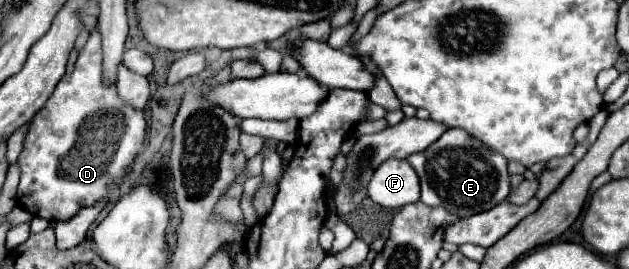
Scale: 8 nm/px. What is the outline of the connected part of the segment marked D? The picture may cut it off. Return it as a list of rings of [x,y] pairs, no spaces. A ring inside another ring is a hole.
[[[94,30],[84,46],[84,50],[80,52],[78,60],[76,60],[76,66],[74,66],[74,72],[70,76],[64,76],[56,90],[52,92],[52,96],[48,98],[48,102],[44,104],[44,108],[32,118],[32,124],[30,124],[30,130],[26,134],[26,142],[24,142],[24,148],[20,152],[20,158],[18,158],[18,164],[20,164],[20,184],[18,184],[18,202],[28,210],[32,212],[34,216],[40,216],[40,218],[46,218],[46,220],[64,220],[64,218],[72,218],[76,215],[80,208],[88,208],[88,206],[96,206],[98,202],[102,202],[104,198],[110,196],[110,192],[120,184],[120,180],[126,176],[130,164],[134,162],[136,154],[142,150],[144,146],[144,138],[146,138],[146,120],[144,120],[144,114],[140,110],[134,110],[130,106],[126,106],[118,94],[116,94],[116,88],[110,88],[110,86],[104,86],[102,84],[102,50],[100,50],[100,34],[98,30]]]

